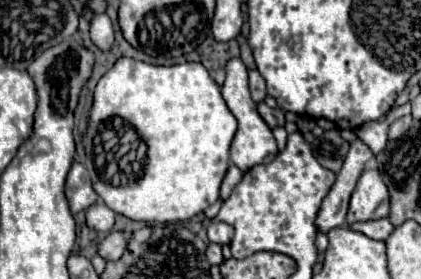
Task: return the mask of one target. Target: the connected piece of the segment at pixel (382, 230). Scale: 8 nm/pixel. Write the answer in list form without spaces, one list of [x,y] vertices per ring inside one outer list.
[[[380,218],[380,220],[370,220],[370,222],[356,222],[350,226],[350,230],[362,232],[372,240],[386,240],[390,232],[394,230],[394,226],[390,224],[388,218]]]

